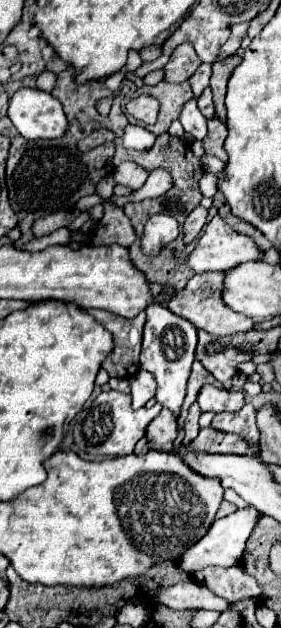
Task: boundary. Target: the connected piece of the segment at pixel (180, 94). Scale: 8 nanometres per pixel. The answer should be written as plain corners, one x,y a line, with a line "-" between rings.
158,83
154,87
148,87
144,85
142,89
136,91
136,95
152,95
154,99
158,99
160,103
160,113
158,113
158,121
154,125
146,125
142,121
136,121
132,117
128,117
128,121
132,125
144,125
150,133
154,135
162,135
168,131
170,123
176,121
180,117
180,111
184,107
184,103
188,103
188,99
192,99
192,89
190,89
190,83

